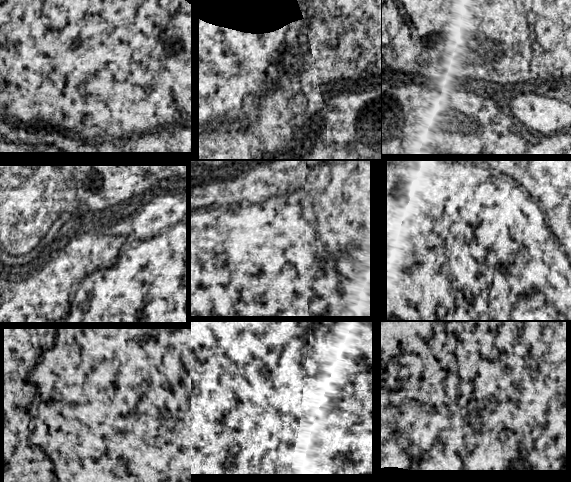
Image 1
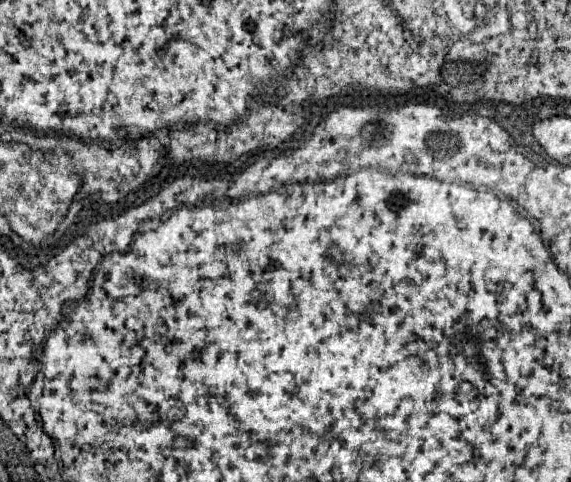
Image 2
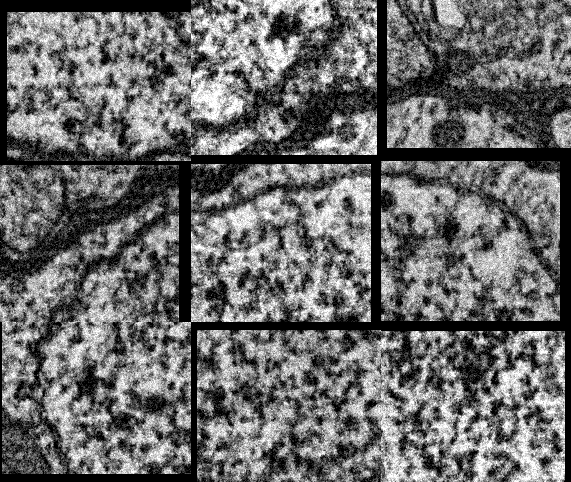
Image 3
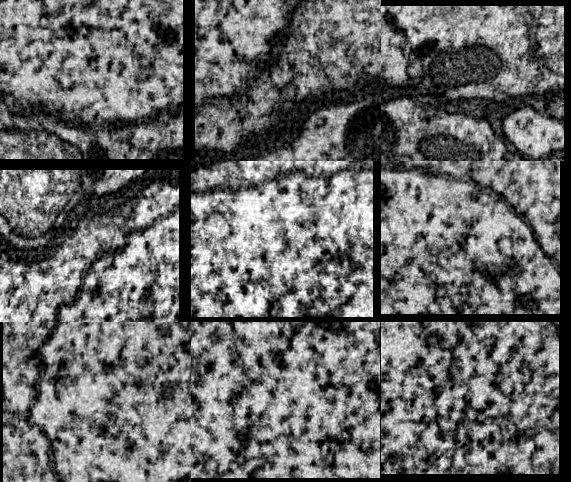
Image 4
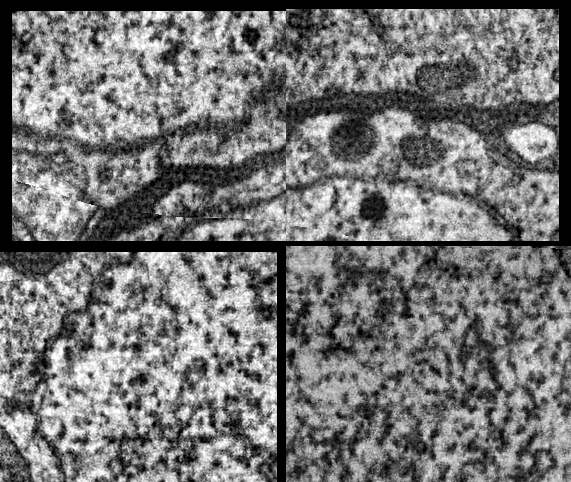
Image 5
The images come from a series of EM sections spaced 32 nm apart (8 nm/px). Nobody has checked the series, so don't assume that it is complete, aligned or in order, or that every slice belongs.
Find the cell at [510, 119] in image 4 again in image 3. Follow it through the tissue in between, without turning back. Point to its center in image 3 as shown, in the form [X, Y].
[568, 127]

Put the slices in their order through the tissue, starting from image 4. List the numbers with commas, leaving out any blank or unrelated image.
4, 1, 5, 2, 3

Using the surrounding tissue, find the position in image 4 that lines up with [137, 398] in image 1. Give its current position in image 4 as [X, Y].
[140, 370]

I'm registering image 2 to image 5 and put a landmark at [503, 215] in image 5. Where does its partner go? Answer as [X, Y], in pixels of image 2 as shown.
[526, 208]

